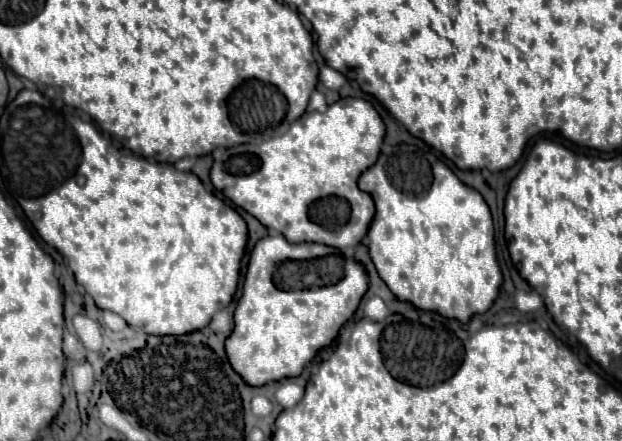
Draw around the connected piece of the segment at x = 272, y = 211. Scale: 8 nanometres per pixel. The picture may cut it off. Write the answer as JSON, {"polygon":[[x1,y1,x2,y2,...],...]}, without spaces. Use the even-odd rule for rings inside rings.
{"polygon":[[343,98,335,104,331,104,325,112,311,112,311,114,303,114,299,120,295,120,291,124,291,128,279,136,279,138,271,138,263,144,241,144,241,146,233,146,233,148,223,148,219,152,215,152,215,162,211,166,211,182,215,186,215,190,219,190,225,198,229,198,235,206,243,208,245,212,249,212,251,216,255,216,267,230,277,230,279,234,283,234,291,244,301,244,301,242,315,242,315,244,325,244,325,246,331,246,331,248,345,248,345,246,357,246,365,234,367,234,367,228,371,224,371,218,375,214,375,204,371,200,369,194,361,192,357,188,357,180,359,176,363,174,363,170,367,170,369,166,375,164,377,156,379,156,379,148,381,148,381,142,383,142,383,136,385,136,385,126,379,118,379,114,375,112,375,108,365,102,365,100,359,100,359,98]]}

